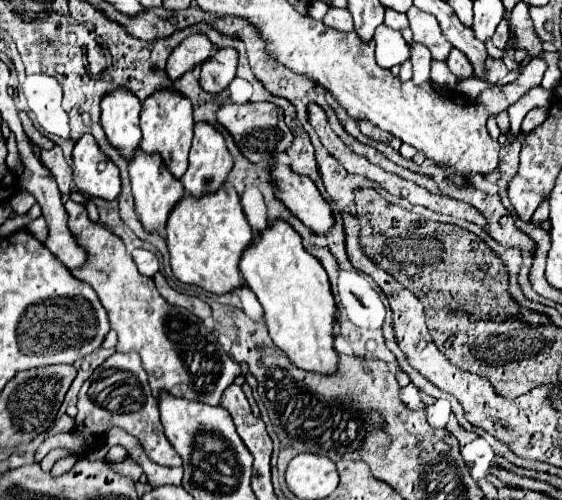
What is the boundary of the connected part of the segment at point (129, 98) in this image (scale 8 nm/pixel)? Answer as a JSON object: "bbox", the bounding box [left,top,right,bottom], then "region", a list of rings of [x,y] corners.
{"bbox":[100,85,140,159],"region":[[[124,85],[106,93],[100,101],[102,109],[102,127],[108,141],[120,149],[120,153],[130,159],[130,153],[136,151],[140,135],[140,99],[130,93]]]}

